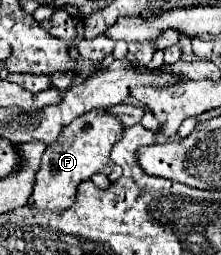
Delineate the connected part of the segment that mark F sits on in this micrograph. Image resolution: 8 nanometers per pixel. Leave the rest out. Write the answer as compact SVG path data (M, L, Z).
M102 109L88 111L80 119L74 119L68 127L64 127L60 137L52 145L48 145L42 155L40 175L36 175L36 187L32 191L32 199L28 199L28 207L54 213L62 213L72 207L78 183L88 181L94 173L106 167L110 149L120 139L120 131L122 123L116 117L106 115Z

